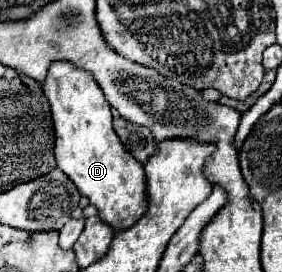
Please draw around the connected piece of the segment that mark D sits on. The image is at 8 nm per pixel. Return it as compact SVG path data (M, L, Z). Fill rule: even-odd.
M54 61L50 63L42 91L50 103L54 121L54 157L58 169L76 183L78 191L88 197L94 207L98 207L102 221L114 229L130 227L146 211L144 171L142 165L122 149L112 129L110 103L96 79L68 61Z

